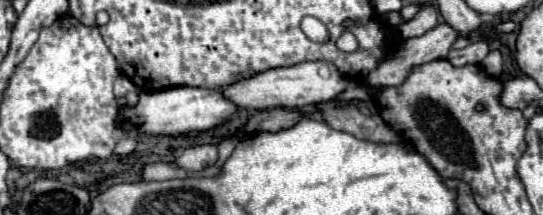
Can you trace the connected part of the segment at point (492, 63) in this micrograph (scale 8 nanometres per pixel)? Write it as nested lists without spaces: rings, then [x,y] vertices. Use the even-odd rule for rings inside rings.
[[[492,50],[484,60],[482,60],[482,66],[486,68],[486,72],[494,78],[498,78],[502,74],[502,54],[500,50]]]

